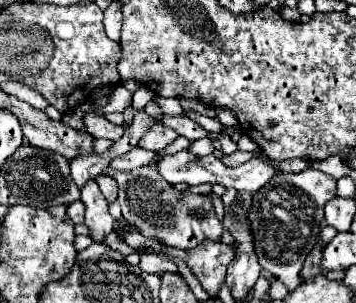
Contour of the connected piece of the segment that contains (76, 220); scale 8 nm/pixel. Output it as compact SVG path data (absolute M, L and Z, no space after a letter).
M81 200L73 201L71 205L67 205L67 215L75 225L82 224L85 215L85 206Z

